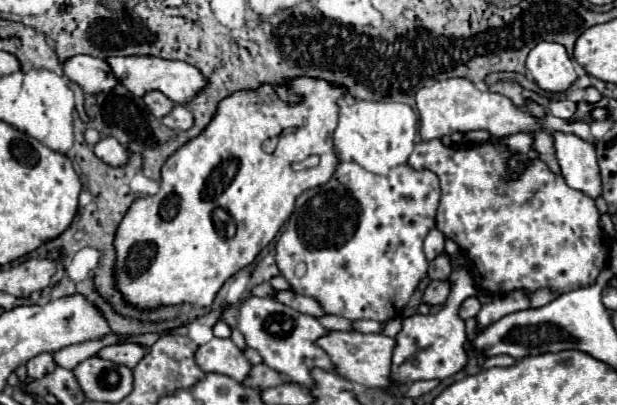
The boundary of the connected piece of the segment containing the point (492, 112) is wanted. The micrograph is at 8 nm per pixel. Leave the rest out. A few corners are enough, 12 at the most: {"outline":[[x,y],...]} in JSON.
{"outline":[[463,78],[417,92],[421,138],[487,130],[493,138],[569,132],[595,142],[575,102],[551,100],[531,120],[507,96]]}

